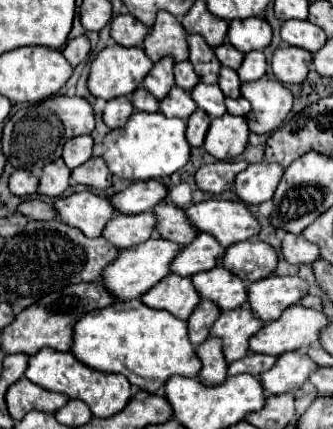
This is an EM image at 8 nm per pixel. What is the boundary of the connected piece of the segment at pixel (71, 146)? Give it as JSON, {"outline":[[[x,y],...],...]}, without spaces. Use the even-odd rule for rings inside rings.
{"outline":[[[79,135],[79,137],[73,137],[71,141],[65,143],[63,161],[69,169],[75,169],[75,167],[83,165],[87,159],[91,159],[91,155],[93,155],[91,135]]]}

